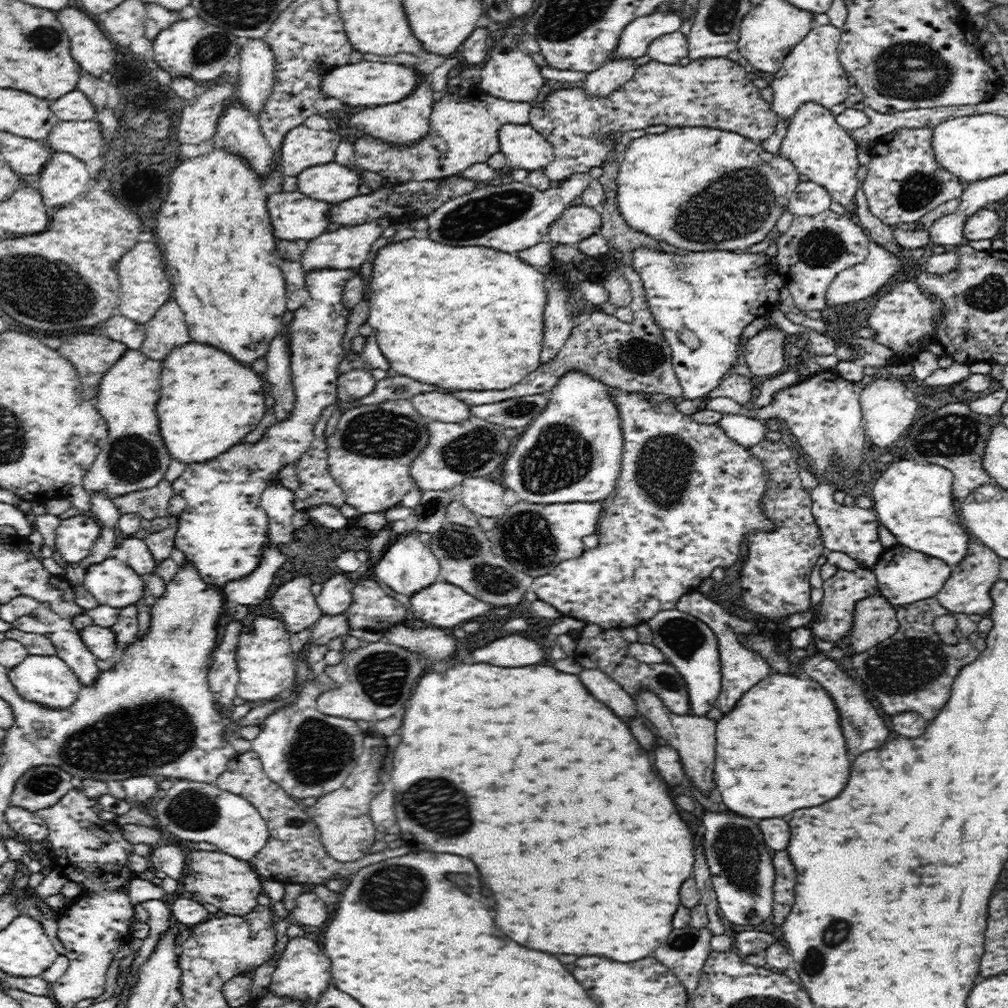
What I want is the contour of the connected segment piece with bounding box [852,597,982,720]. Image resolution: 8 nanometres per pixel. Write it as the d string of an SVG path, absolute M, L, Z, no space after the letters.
M935 597L905 604L896 609L899 627L894 636L875 644L874 648L866 652L856 653L852 660L853 668L866 684L868 692L884 704L882 710L886 714L892 716L914 710L922 718L934 720L948 702L952 682L959 675L959 670L978 660L982 654L976 650L973 642L982 616L952 614L957 620L956 634L959 641L958 644L951 645L942 641L934 630L933 622L936 618L951 614Z

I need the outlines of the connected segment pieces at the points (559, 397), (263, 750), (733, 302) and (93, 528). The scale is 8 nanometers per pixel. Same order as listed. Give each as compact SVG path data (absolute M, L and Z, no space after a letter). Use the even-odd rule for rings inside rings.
M580 371L566 373L551 390L547 407L534 418L513 442L509 455L503 462L500 482L514 490L520 500L534 504L558 504L598 501L612 498L621 473L623 454L622 429L616 403L610 399L610 387L602 381Z
M312 645L308 651L308 665L317 676L317 681L306 683L300 691L299 697L287 707L267 716L259 725L260 732L251 740L254 751L264 767L264 772L270 780L280 785L291 798L304 800L307 798L320 799L328 793L338 790L346 778L350 776L356 766L359 756L363 753L363 742L368 734L360 729L357 721L348 721L342 717L321 714L317 709L317 698L327 690L333 689L336 684L326 673L327 665L324 662L328 645Z
M636 246L629 255L629 263L632 269L638 273L640 279L642 279L642 285L644 285L644 295L646 295L646 303L650 307L650 314L656 327L660 327L662 331L662 337L666 339L666 344L670 345L672 352L672 364L673 369L683 387L682 399L694 400L694 398L700 398L700 396L707 397L707 394L714 390L723 379L723 376L736 364L737 354L736 350L740 346L740 334L744 330L745 326L751 324L752 321L759 317L768 316L774 309L778 307L778 296L780 296L780 289L774 285L772 278L776 273L776 269L770 261L771 256L764 252L750 252L745 250L706 250L706 252L694 252L682 249L682 254L673 252L664 252L663 250L657 250L657 248L651 248L651 246Z
M80 513L78 515L72 515L71 518L62 519L60 526L56 528L56 537L55 537L55 550L60 552L62 555L63 561L72 564L78 564L83 559L86 559L98 536L102 534L102 526L90 515Z

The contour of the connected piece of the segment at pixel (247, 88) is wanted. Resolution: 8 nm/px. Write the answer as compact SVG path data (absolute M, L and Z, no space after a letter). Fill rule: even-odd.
M250 38L243 46L240 46L240 73L238 85L235 88L236 98L242 98L242 103L252 111L252 113L258 114L262 111L264 104L270 96L270 88L272 88L274 82L274 72L276 62L274 60L275 55L268 42L264 42L263 39Z

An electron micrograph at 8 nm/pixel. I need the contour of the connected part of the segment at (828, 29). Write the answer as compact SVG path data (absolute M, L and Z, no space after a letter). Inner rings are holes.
M831 23L813 28L804 40L786 56L778 78L772 82L774 100L771 102L773 112L779 119L790 122L798 108L804 104L820 104L831 110L848 99L849 88L847 73L840 63L838 46L841 30Z

